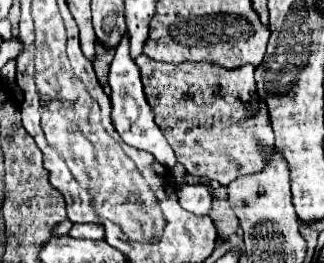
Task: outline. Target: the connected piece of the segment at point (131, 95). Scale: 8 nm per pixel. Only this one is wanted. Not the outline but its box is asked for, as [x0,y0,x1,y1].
[109,37,177,169]

